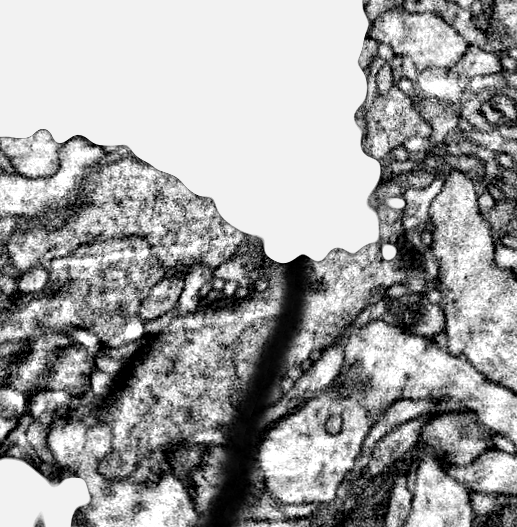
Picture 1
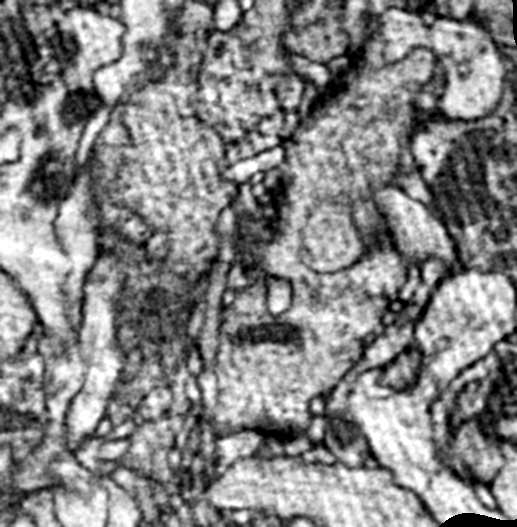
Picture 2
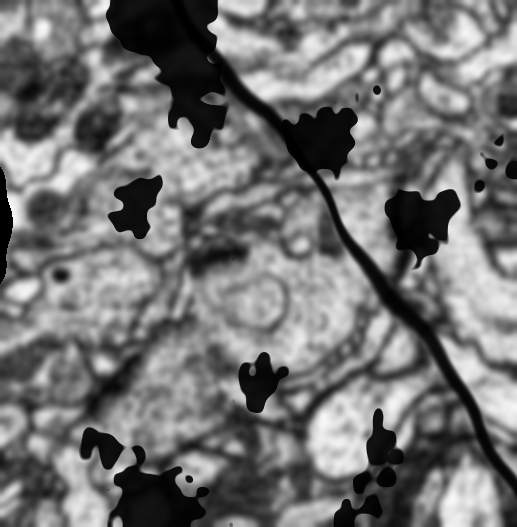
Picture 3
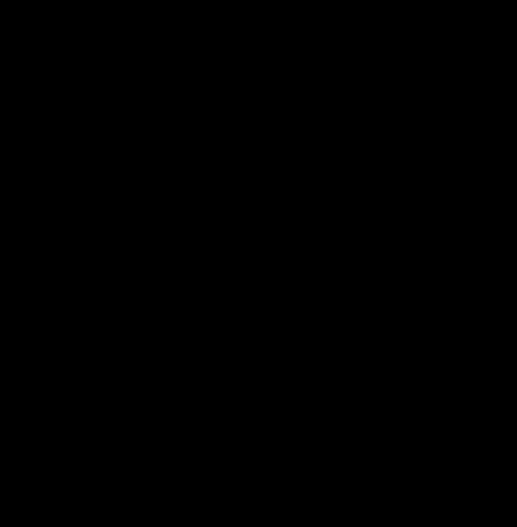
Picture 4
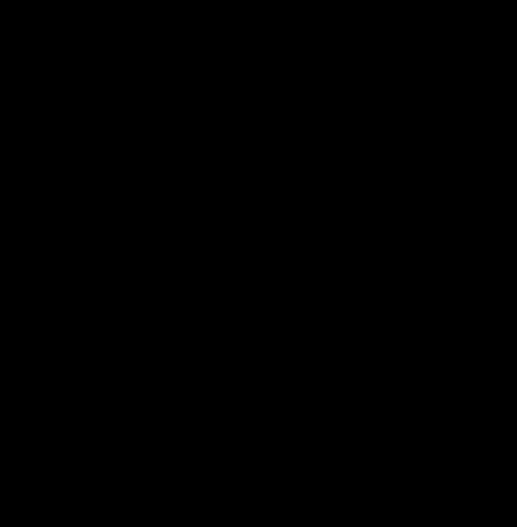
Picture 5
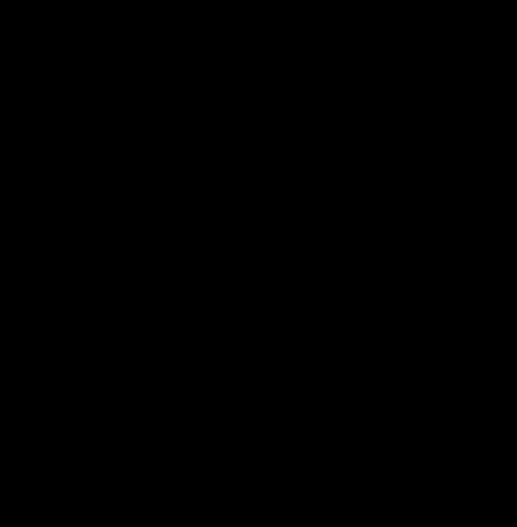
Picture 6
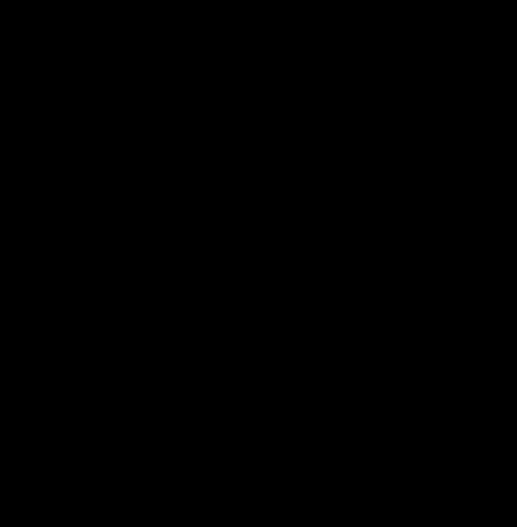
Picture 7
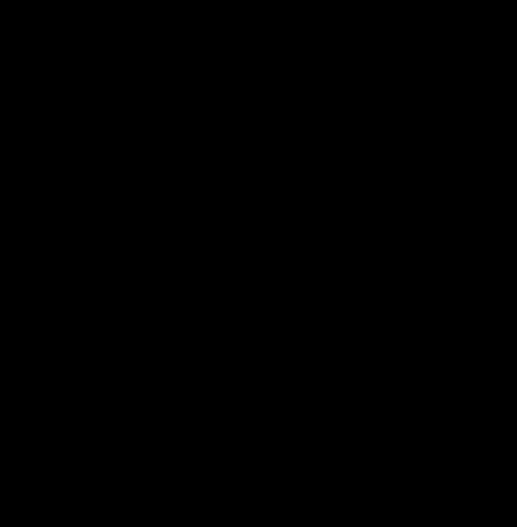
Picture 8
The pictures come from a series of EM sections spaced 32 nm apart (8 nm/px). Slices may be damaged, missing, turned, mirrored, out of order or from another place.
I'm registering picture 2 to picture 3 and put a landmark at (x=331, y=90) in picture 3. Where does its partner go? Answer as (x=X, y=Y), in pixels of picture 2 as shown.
(x=115, y=384)

